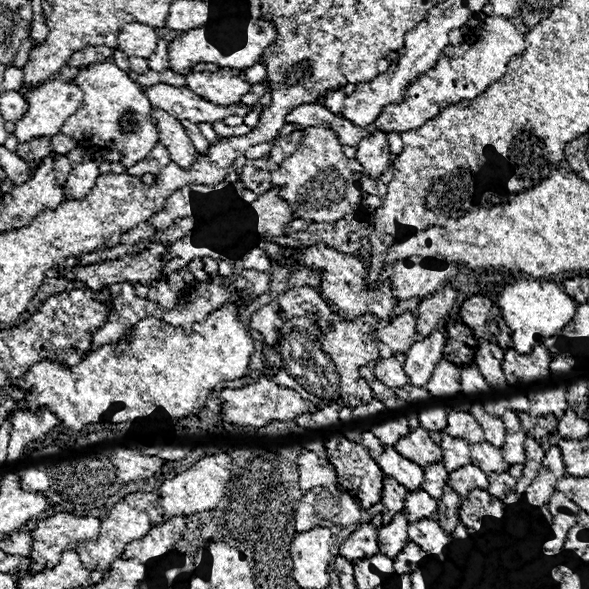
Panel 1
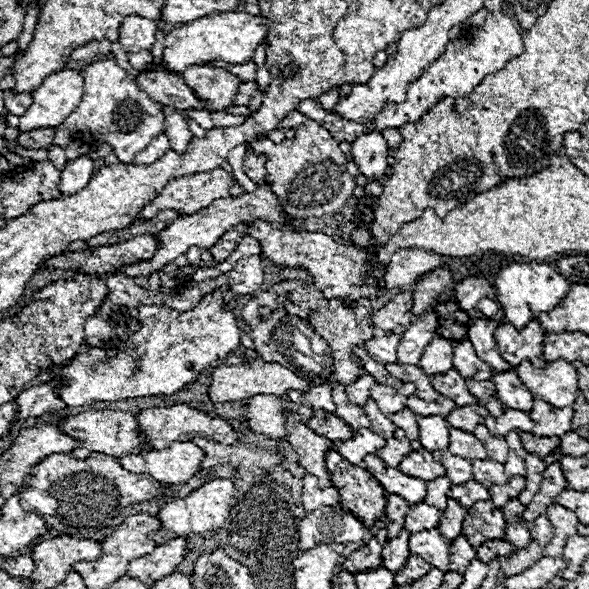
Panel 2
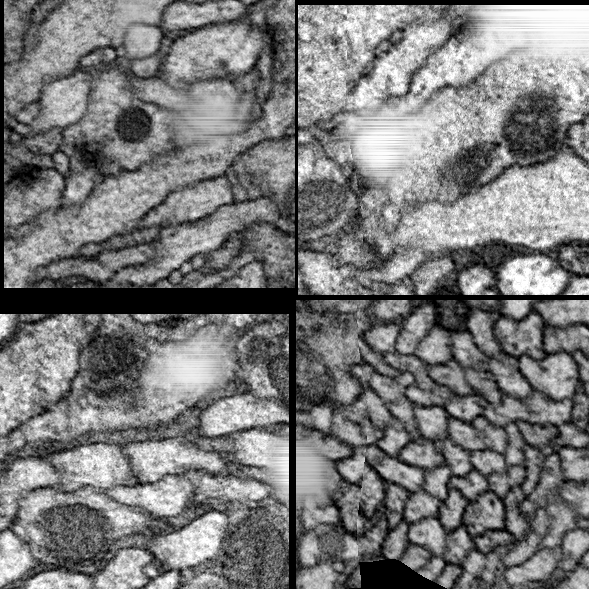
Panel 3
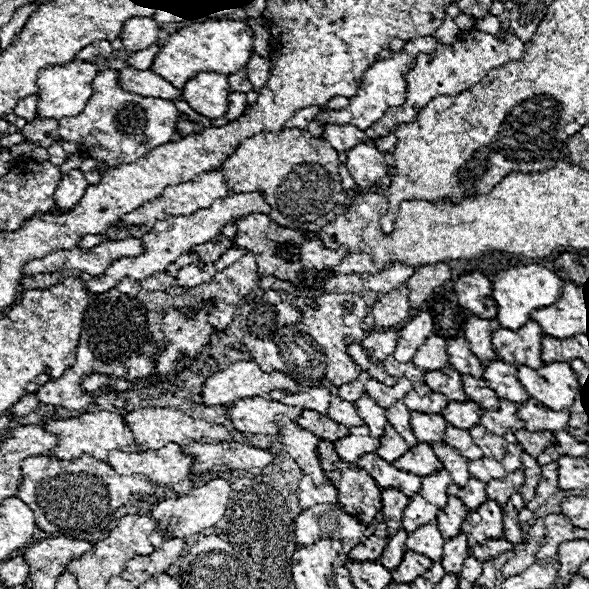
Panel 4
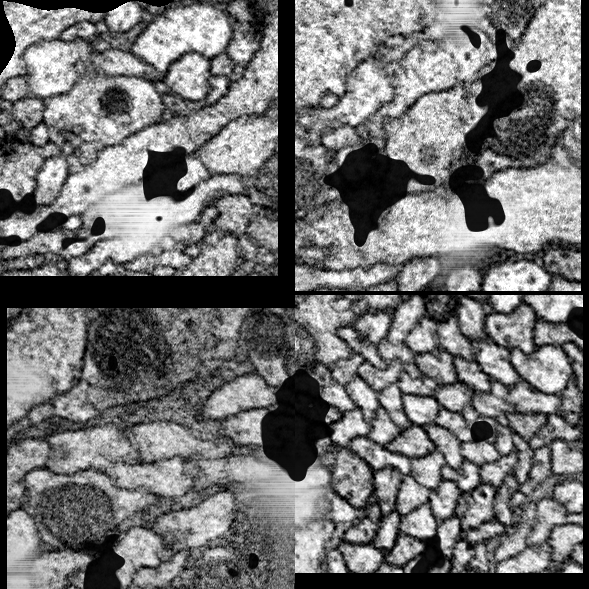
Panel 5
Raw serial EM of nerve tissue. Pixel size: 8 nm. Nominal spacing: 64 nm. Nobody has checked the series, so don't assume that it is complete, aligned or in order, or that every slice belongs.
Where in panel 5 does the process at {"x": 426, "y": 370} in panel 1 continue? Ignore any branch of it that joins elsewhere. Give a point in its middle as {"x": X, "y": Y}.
{"x": 409, "y": 313}

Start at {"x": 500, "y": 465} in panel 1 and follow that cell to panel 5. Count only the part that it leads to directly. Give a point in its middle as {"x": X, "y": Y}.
{"x": 479, "y": 452}

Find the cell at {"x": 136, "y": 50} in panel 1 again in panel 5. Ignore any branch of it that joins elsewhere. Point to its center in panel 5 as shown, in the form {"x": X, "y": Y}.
{"x": 121, "y": 15}

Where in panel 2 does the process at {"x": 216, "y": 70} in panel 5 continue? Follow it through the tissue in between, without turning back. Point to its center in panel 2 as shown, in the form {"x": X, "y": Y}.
{"x": 246, "y": 73}

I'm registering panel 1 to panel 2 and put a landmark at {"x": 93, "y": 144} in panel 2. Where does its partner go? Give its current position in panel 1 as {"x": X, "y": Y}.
{"x": 95, "y": 153}

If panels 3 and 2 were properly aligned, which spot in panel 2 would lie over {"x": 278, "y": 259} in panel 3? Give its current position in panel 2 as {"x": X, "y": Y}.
{"x": 274, "y": 252}

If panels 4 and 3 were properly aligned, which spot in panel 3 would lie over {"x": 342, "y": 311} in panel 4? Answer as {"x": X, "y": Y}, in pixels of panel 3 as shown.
{"x": 343, "y": 330}

